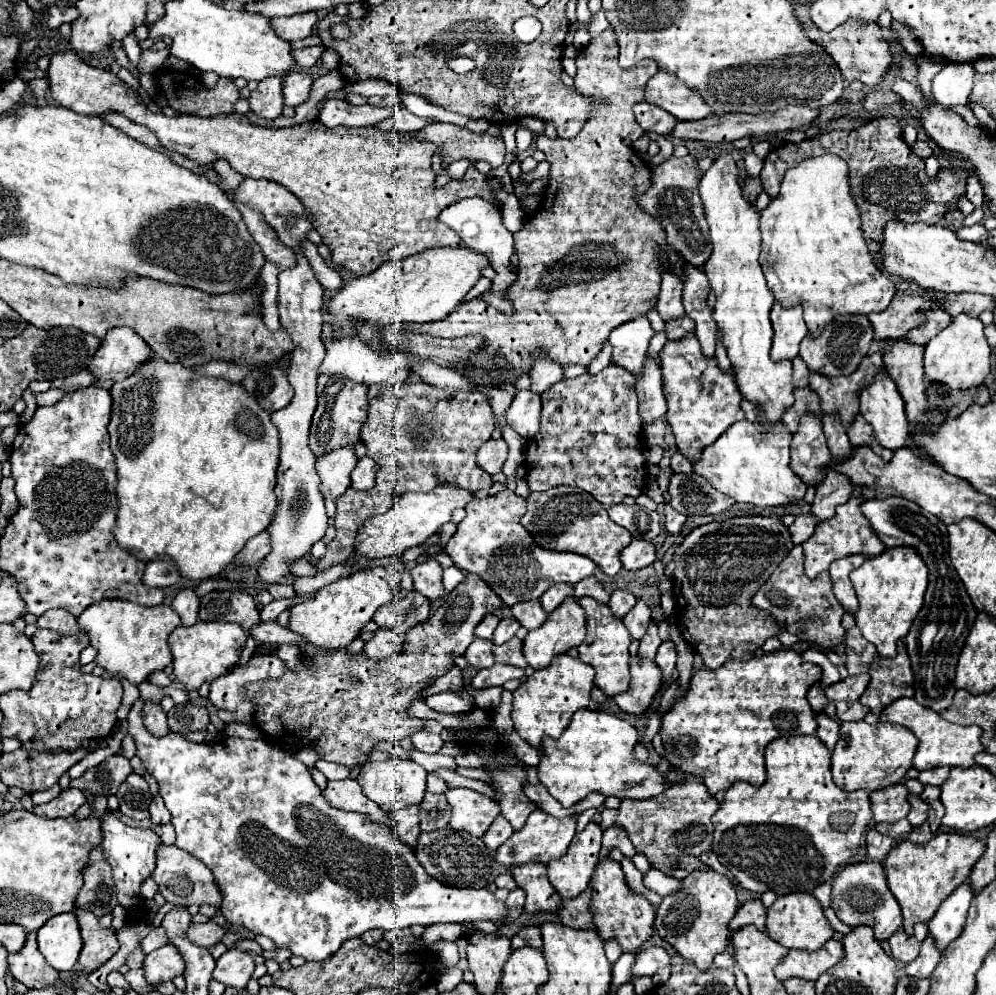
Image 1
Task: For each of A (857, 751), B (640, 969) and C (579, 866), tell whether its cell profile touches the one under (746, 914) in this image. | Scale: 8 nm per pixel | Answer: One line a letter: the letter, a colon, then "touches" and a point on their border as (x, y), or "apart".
A: apart
B: apart
C: apart

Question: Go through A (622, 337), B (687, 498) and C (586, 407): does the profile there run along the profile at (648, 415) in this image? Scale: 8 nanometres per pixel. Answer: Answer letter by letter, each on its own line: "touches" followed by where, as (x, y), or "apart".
A: touches (644, 368)
B: apart
C: touches (637, 403)

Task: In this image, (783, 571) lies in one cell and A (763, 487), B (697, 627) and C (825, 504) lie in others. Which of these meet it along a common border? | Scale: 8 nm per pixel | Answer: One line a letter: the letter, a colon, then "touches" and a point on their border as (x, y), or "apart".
A: apart
B: touches (759, 588)
C: apart

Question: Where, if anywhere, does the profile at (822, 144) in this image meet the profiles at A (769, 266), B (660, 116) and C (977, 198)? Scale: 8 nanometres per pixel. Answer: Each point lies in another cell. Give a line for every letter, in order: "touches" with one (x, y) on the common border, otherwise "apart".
A: touches (849, 185)
B: apart
C: touches (966, 182)

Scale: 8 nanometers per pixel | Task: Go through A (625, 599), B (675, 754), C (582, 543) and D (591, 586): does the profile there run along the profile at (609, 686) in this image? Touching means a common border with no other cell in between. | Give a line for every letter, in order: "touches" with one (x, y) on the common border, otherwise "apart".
A: touches (612, 612)
B: apart
C: apart
D: touches (593, 598)

